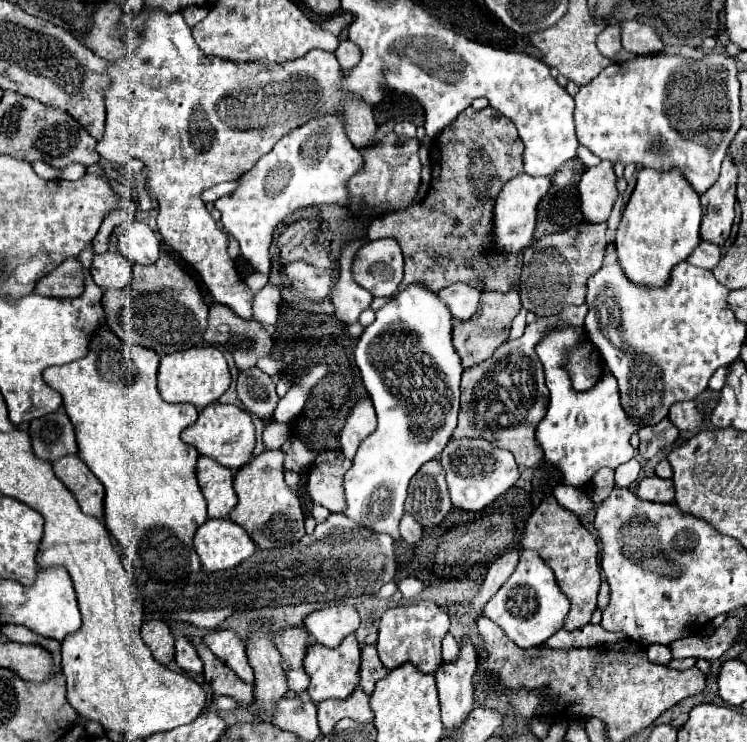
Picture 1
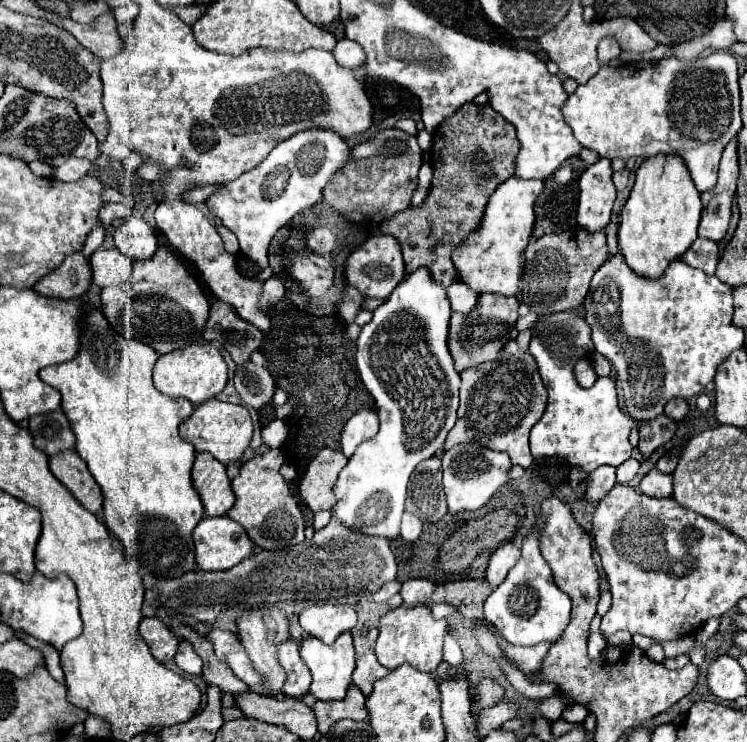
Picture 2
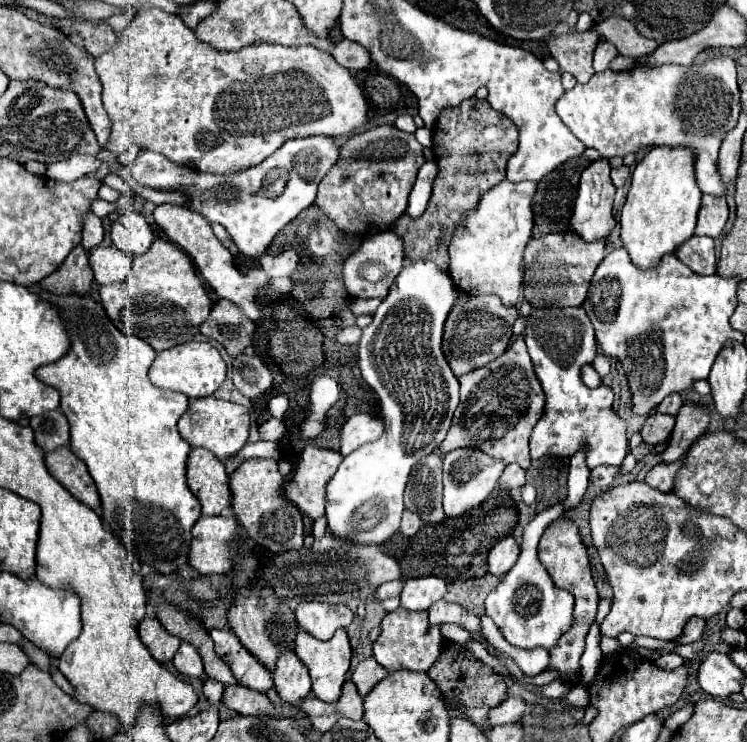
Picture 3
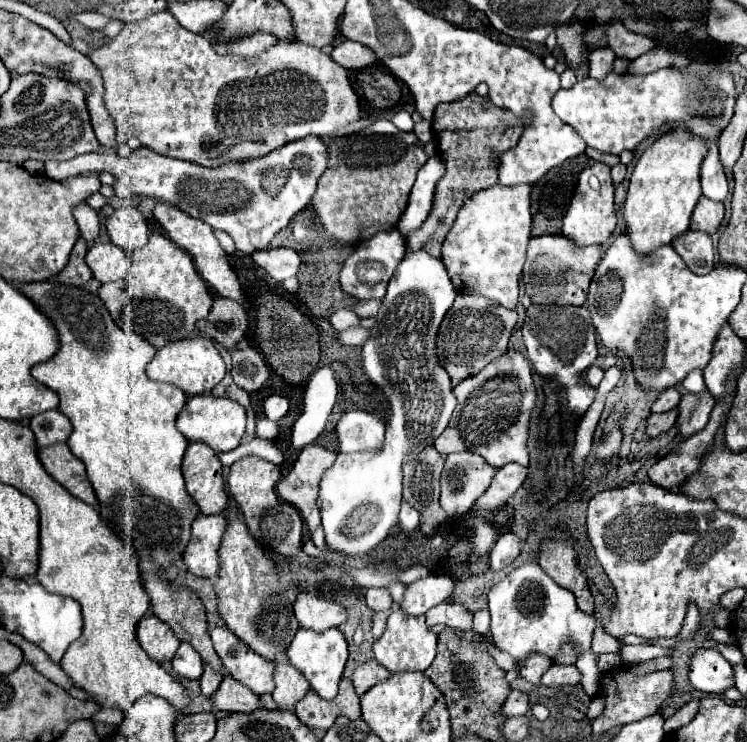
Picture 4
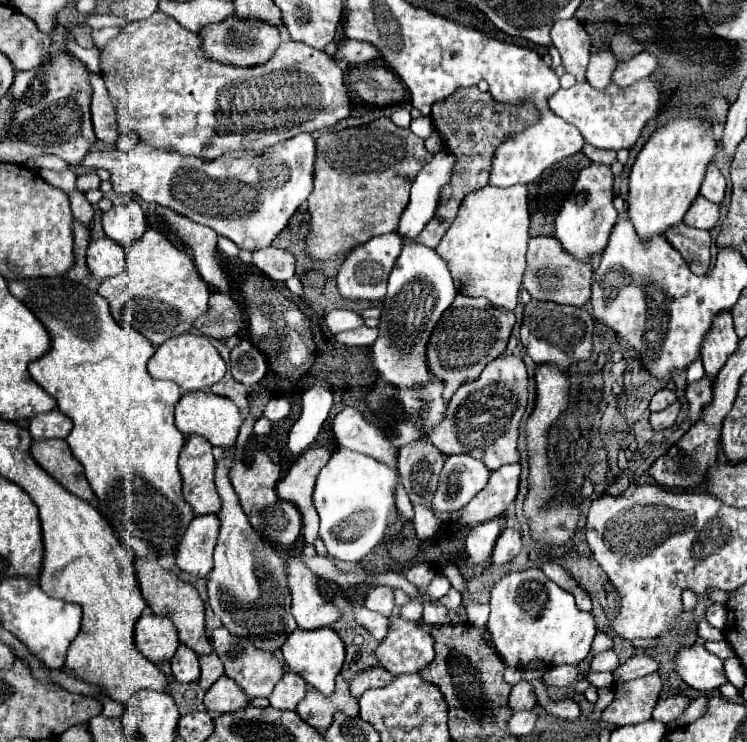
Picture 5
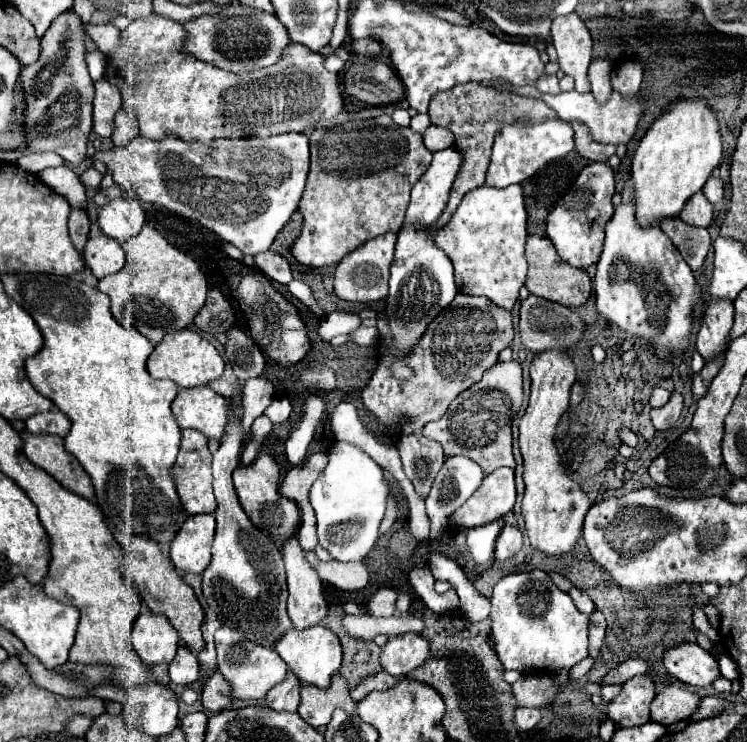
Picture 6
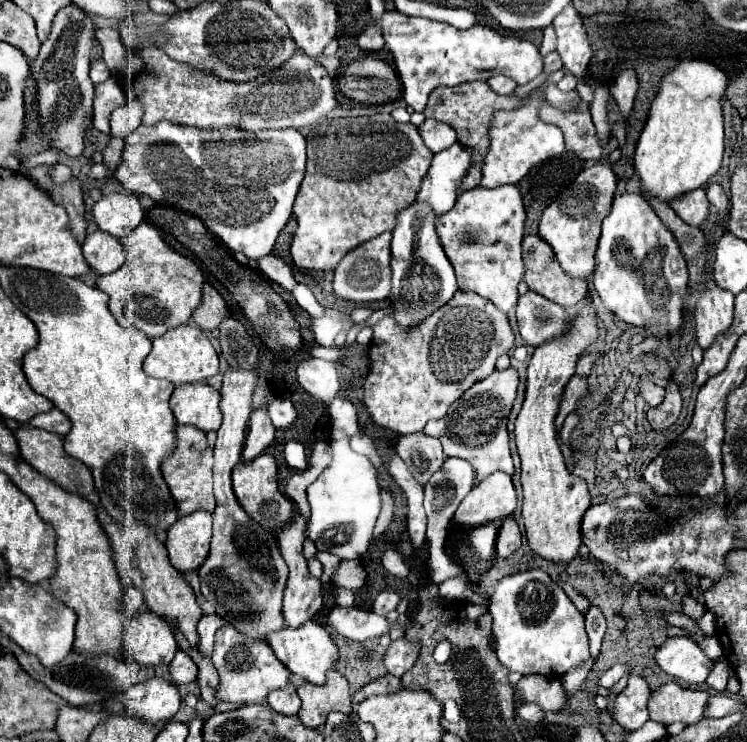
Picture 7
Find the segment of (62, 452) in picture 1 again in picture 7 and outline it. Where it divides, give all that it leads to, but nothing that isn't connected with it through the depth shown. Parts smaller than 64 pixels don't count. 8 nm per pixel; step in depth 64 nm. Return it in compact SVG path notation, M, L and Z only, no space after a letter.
M52 408L50 412L34 416L28 424L36 426L36 428L42 428L42 430L48 430L48 432L56 432L58 436L66 436L70 426L72 426L70 418L64 412L60 412L58 408Z

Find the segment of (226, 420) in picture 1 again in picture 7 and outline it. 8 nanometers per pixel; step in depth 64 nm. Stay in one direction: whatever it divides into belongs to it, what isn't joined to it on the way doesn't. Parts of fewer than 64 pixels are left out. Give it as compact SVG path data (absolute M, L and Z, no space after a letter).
M182 384L174 388L170 408L178 424L192 424L204 432L218 430L222 412L218 408L220 392L208 384Z

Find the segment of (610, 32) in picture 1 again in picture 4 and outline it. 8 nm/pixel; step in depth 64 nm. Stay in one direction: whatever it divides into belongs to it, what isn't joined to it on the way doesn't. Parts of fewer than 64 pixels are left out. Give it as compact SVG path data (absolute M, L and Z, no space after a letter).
M598 48L588 56L588 76L594 80L604 80L612 72L616 56L610 48Z

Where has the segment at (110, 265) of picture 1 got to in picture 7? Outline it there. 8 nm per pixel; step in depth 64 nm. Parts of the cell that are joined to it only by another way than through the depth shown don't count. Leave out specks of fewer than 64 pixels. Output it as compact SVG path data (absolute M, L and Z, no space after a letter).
M102 230L88 234L82 244L82 250L84 250L86 262L98 274L110 274L116 268L120 268L124 262L124 250L122 250L120 240Z

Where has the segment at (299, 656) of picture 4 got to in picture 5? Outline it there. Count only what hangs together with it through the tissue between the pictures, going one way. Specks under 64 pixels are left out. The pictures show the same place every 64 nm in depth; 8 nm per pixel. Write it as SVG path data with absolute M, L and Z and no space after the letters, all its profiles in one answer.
M296 628L288 638L286 644L282 644L282 656L288 664L288 668L296 674L300 674L310 686L320 690L322 694L334 692L334 678L340 672L344 664L344 644L340 636L332 628L316 628L316 630L300 630Z

